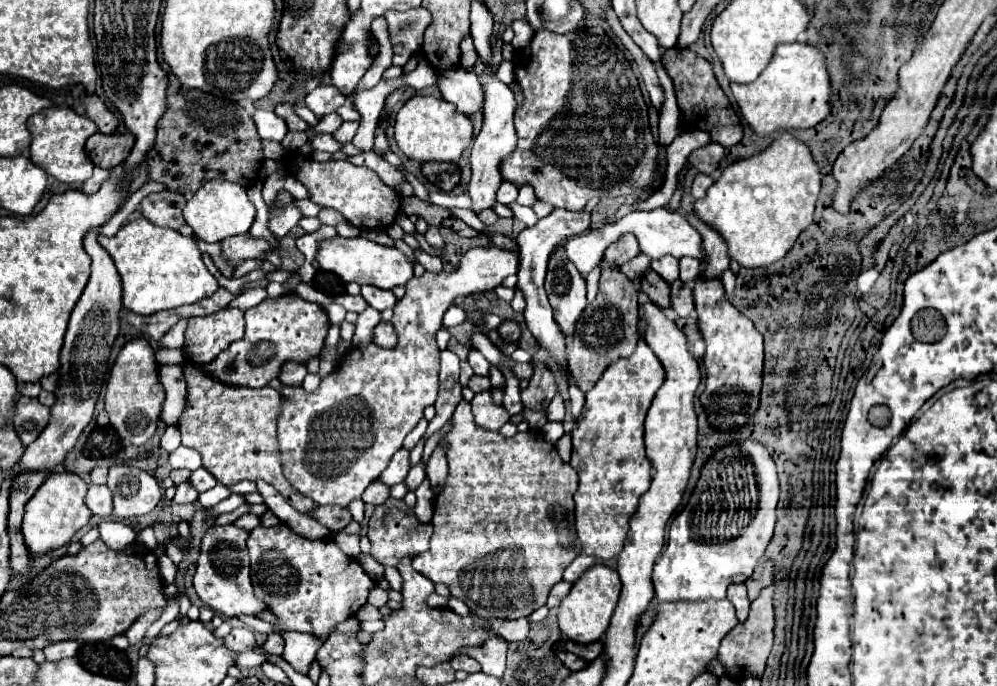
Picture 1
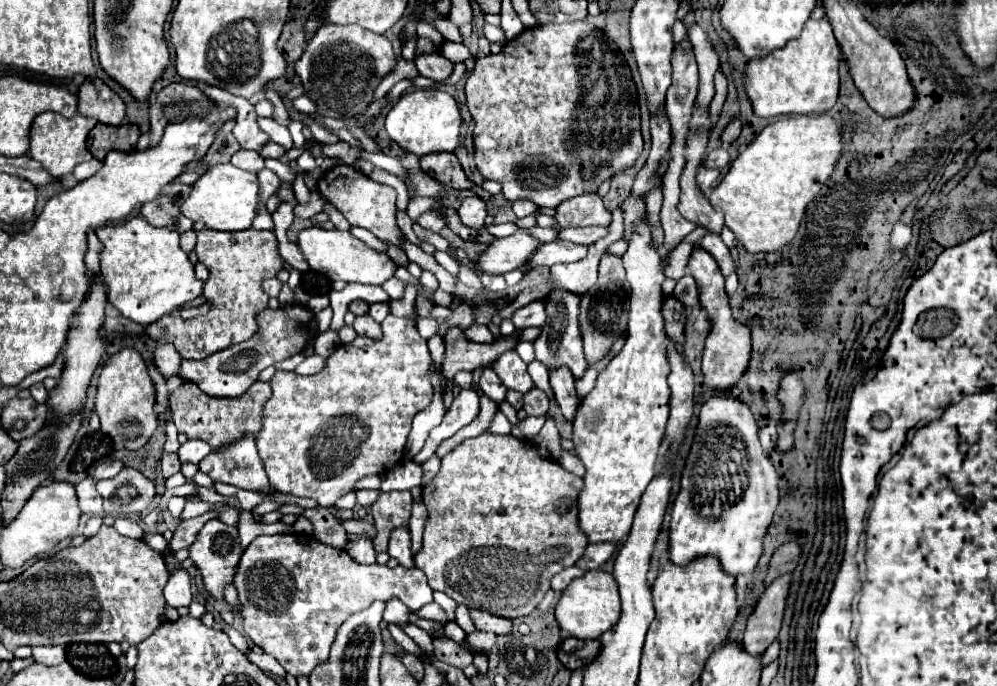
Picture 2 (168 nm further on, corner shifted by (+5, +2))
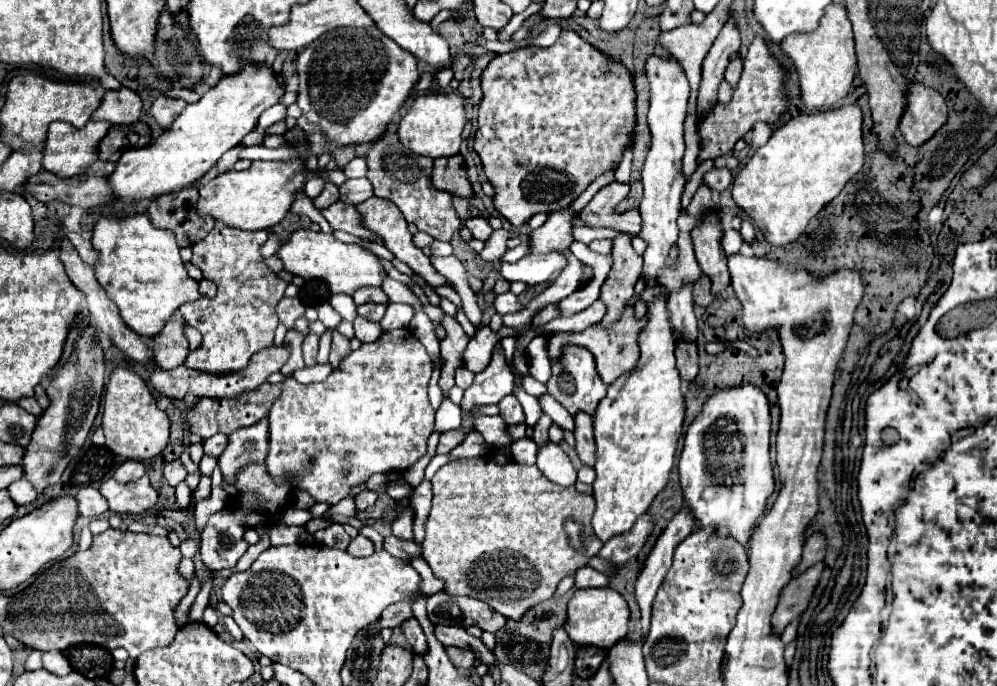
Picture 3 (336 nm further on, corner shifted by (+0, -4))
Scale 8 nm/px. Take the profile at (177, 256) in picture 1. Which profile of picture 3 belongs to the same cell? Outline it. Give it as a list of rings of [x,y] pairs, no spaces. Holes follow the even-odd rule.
[[[147,213],[99,217],[93,227],[91,243],[99,253],[95,263],[97,281],[119,307],[125,325],[141,337],[157,335],[183,303],[201,299],[197,281],[193,281],[183,267],[173,231],[155,229]]]

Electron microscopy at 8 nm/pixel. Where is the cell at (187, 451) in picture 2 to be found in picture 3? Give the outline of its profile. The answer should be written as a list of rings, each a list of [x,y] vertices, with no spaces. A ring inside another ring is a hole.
[[[217,433],[217,435],[209,437],[209,439],[205,439],[205,453],[213,455],[213,457],[219,457],[225,451],[227,441],[229,441],[229,437],[225,433]]]

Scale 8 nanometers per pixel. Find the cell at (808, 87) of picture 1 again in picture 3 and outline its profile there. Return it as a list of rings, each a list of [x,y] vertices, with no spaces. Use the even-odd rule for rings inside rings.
[[[831,3],[821,17],[821,25],[811,33],[793,33],[781,43],[783,51],[793,59],[801,81],[803,101],[809,109],[829,109],[837,105],[851,89],[857,73],[857,57],[853,43],[853,29],[845,5]]]

